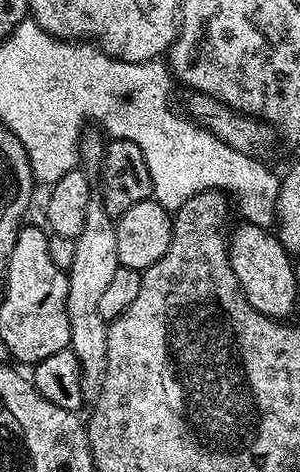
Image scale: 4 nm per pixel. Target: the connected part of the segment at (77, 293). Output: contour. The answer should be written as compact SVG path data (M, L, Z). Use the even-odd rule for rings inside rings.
M88 201L86 222L83 231L74 238L75 260L69 268L67 287L67 323L71 323L69 348L79 359L81 377L84 379L86 398L93 399L101 387L106 371L108 322L99 315L99 300L111 283L115 271L121 267L118 259L118 237L116 222L107 215L103 201Z

